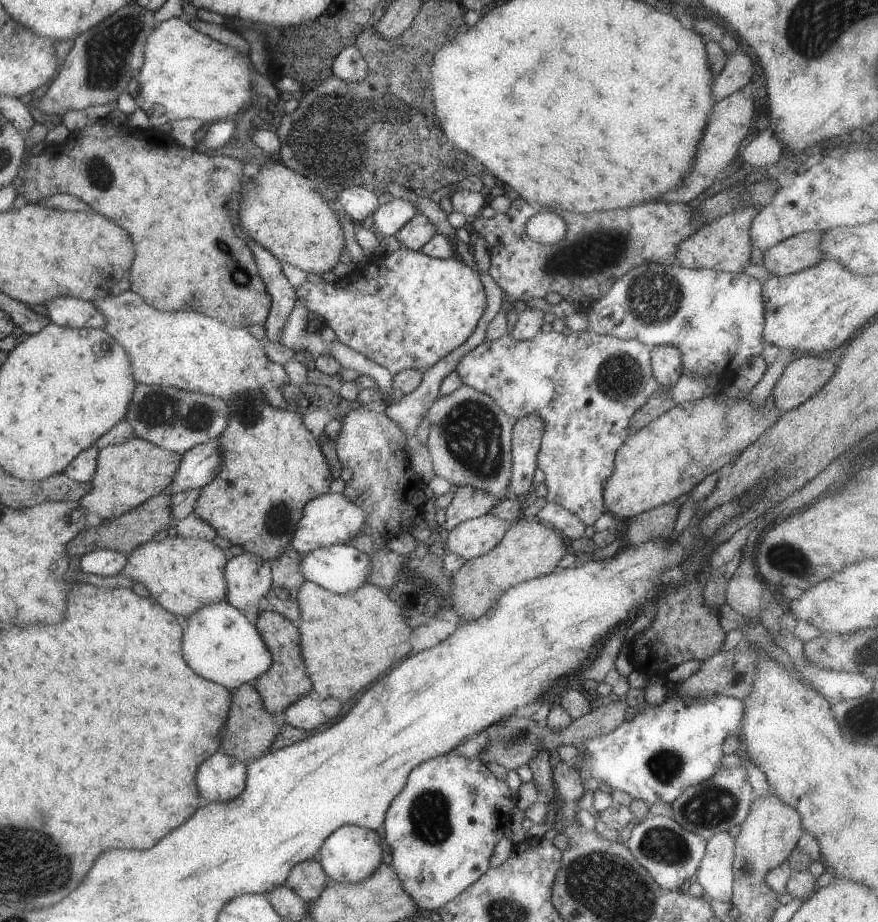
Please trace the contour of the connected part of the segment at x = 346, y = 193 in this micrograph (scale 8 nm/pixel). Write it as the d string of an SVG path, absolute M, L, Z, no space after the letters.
M359 185L338 192L334 202L339 213L351 219L355 225L361 224L366 216L372 216L379 206L378 198L371 189Z

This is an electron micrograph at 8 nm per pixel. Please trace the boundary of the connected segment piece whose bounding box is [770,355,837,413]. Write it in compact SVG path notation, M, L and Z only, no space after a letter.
M817 355L794 357L770 390L773 404L781 413L813 396L835 372L837 360Z

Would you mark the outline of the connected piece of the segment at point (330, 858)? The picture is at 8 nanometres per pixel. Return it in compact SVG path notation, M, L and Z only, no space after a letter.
M341 826L327 840L323 842L321 850L318 850L316 859L331 881L340 883L358 883L369 878L381 863L381 846L377 833L371 830L363 830L357 826Z

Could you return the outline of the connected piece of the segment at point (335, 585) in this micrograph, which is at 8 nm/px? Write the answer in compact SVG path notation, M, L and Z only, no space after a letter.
M341 543L319 547L307 553L300 562L300 571L305 581L312 582L332 593L347 594L367 583L371 565L368 554Z

